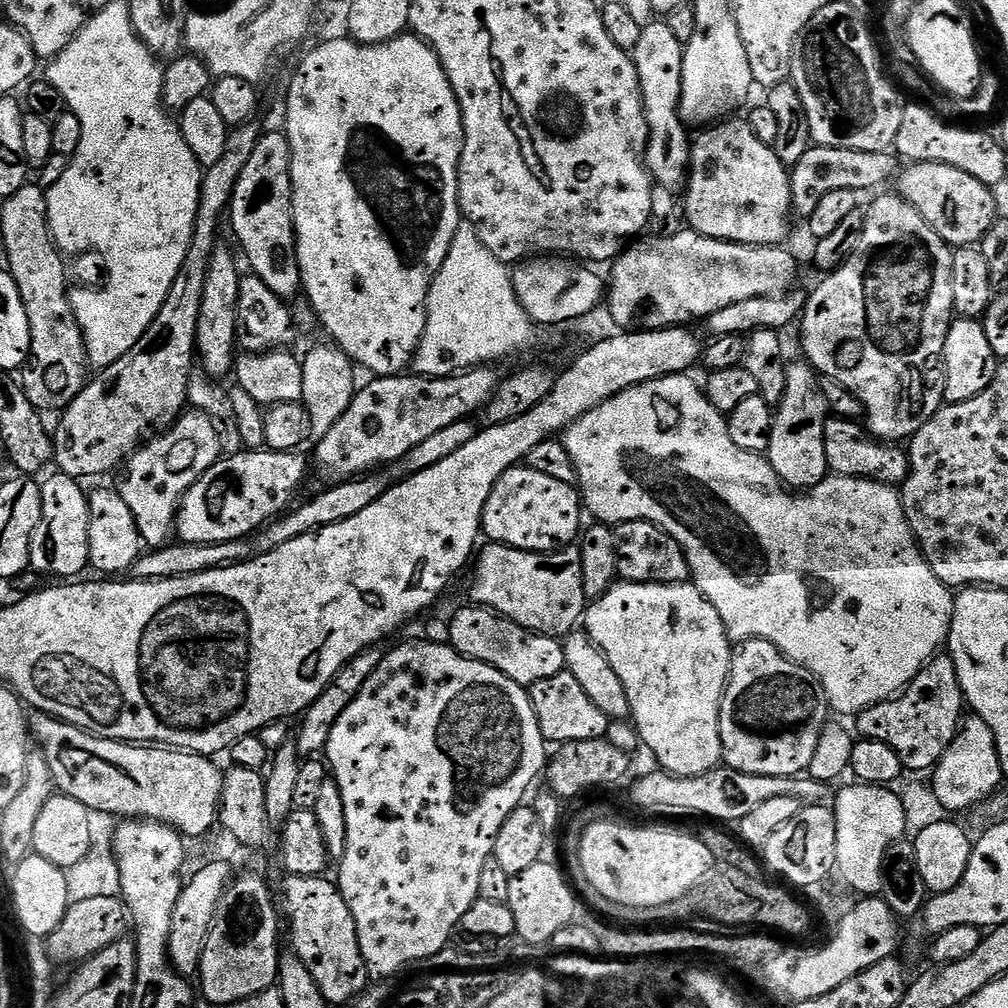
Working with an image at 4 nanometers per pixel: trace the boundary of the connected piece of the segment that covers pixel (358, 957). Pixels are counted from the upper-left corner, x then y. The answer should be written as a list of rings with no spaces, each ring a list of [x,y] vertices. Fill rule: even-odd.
[[[289,875],[288,881],[284,884],[284,900],[288,903],[288,918],[286,914],[286,920],[292,923],[292,944],[290,944],[291,951],[295,952],[296,957],[300,959],[306,966],[306,970],[310,970],[310,974],[314,978],[314,982],[318,982],[318,990],[322,990],[322,994],[328,999],[329,1005],[336,1006],[347,1006],[352,1001],[355,1001],[356,997],[359,996],[366,988],[369,987],[370,977],[368,975],[368,967],[366,962],[362,958],[362,950],[358,946],[358,930],[354,926],[354,914],[350,914],[350,906],[346,906],[346,902],[342,898],[339,887],[335,883],[332,884],[328,881],[328,878],[324,876],[294,876]]]

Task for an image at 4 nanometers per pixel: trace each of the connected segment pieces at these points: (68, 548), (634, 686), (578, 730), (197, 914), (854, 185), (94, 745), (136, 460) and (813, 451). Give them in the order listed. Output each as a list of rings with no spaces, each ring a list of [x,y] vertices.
[[[57,474],[40,484],[42,494],[42,518],[34,530],[34,538],[30,542],[30,568],[33,573],[44,576],[64,576],[60,578],[76,578],[83,568],[89,567],[90,558],[90,510],[88,509],[87,491],[80,489],[81,481],[75,476]]]
[[[620,580],[611,584],[597,600],[591,601],[584,609],[582,617],[583,631],[587,632],[596,645],[610,658],[610,666],[614,666],[618,678],[622,678],[622,686],[626,686],[626,698],[628,699],[628,711],[630,719],[636,725],[640,735],[641,745],[645,749],[652,751],[652,756],[657,760],[659,767],[665,772],[671,772],[673,776],[701,776],[710,770],[721,767],[724,759],[722,750],[722,738],[720,737],[720,707],[724,691],[728,685],[728,675],[732,665],[733,641],[728,638],[728,631],[724,629],[722,618],[714,606],[691,582],[683,584],[643,584],[642,582],[630,582],[629,580]]]
[[[567,670],[554,674],[554,678],[542,678],[542,682],[534,682],[528,688],[528,697],[534,706],[534,714],[538,718],[538,726],[542,730],[545,741],[549,745],[563,746],[570,742],[583,740],[602,740],[607,737],[610,723],[606,714],[594,706],[586,690]]]
[[[216,860],[205,868],[200,868],[185,883],[180,891],[178,902],[174,906],[174,922],[170,922],[170,946],[168,953],[172,959],[172,967],[182,976],[195,977],[200,970],[200,959],[204,953],[204,942],[208,938],[208,930],[212,927],[212,919],[216,917],[216,908],[228,885],[234,879],[234,871],[224,860]]]
[[[810,146],[796,164],[791,165],[792,211],[800,220],[807,222],[810,214],[822,202],[822,197],[830,190],[854,190],[864,194],[867,188],[876,188],[897,175],[898,160],[891,151],[863,152],[862,150],[842,150],[841,148],[822,148]]]
[[[47,714],[31,717],[30,732],[35,743],[37,740],[44,747],[42,755],[50,766],[55,787],[63,795],[82,802],[82,806],[89,808],[92,813],[105,812],[108,816],[119,818],[156,820],[160,824],[168,824],[185,838],[204,836],[212,827],[217,827],[224,772],[216,769],[215,759],[171,746],[145,746],[140,742],[105,740],[102,736],[93,736],[83,728],[75,728],[73,724]]]
[[[188,410],[168,429],[136,449],[123,465],[124,477],[118,483],[122,502],[130,506],[141,541],[149,549],[163,548],[173,539],[180,500],[210,466],[221,459],[220,432],[204,410]]]
[[[807,362],[799,363],[788,364],[786,394],[782,394],[780,403],[774,408],[766,459],[774,474],[778,474],[778,478],[783,480],[789,489],[807,490],[818,486],[830,475],[824,445],[824,431],[830,418],[830,409],[816,369]]]

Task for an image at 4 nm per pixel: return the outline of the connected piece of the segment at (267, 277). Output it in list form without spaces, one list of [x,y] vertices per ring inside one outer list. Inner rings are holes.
[[[265,131],[258,146],[254,146],[254,154],[250,154],[250,162],[246,162],[246,170],[242,170],[242,178],[238,178],[238,186],[232,195],[230,220],[231,216],[232,232],[240,243],[239,251],[242,256],[244,251],[244,256],[252,267],[249,269],[255,276],[262,278],[262,282],[266,282],[266,286],[270,286],[270,290],[282,298],[299,293],[302,285],[296,257],[296,231],[292,221],[292,147],[283,131]]]

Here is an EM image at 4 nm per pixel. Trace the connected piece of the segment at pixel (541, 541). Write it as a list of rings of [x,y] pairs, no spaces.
[[[527,466],[511,468],[494,486],[484,507],[482,532],[489,541],[527,552],[555,552],[581,535],[582,497],[575,487]]]

